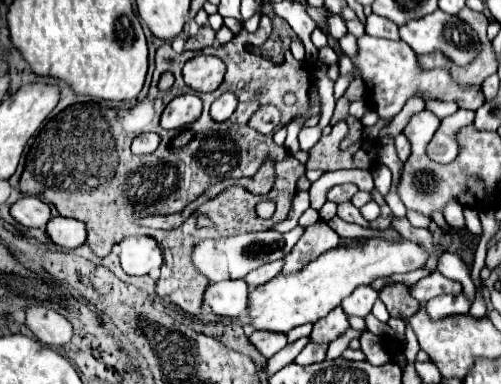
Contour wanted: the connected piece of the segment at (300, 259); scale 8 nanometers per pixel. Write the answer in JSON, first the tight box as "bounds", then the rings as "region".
{"bounds":[282,222,340,274],"region":[[[316,222],[316,224],[308,226],[304,236],[296,242],[292,252],[286,256],[282,274],[302,270],[308,262],[316,260],[322,252],[336,248],[338,244],[340,244],[340,236],[326,222]]]}

